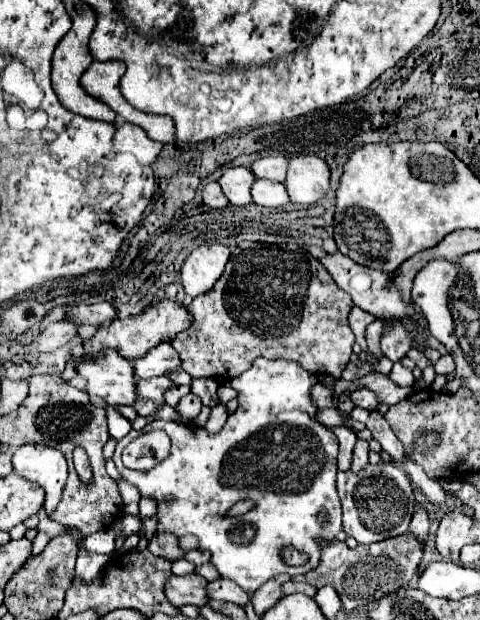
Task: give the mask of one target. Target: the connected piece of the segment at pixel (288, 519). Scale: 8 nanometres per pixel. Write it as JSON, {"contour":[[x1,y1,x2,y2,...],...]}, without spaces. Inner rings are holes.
{"contour":[[257,358,255,364,253,364,247,372,243,372,241,376,229,380,229,386,233,386,235,390,239,390,239,408,227,418,227,422,225,422,225,426,221,428,219,434,207,434,205,428,195,426,195,424,187,426,187,424,179,424,179,422,157,420,157,422,145,426,141,432,149,432,149,430,153,430,153,428,159,428,159,430,165,430,165,432,169,434,169,438,171,438,171,450,169,450,169,456,167,456,163,462,159,462,155,468,151,468,151,470,147,470,147,472,129,470,129,468,123,466,123,462,121,462,121,452,123,452,123,448,133,440,133,436,139,436,139,434,141,434,141,432,137,432,137,430,131,430,123,440,119,440,119,442,117,442,117,448,115,448,115,454,113,454,113,462,115,462,117,470,123,474,123,478,125,478,127,482,135,484,143,496,151,496,151,498,155,498,155,500,159,502,159,508,157,508,159,530,175,532,177,536,183,536,183,534,195,534,195,536,199,538,199,544,201,544,199,548,211,552,211,560,209,560,209,562,217,568,219,576,237,582,237,584,239,584,245,592,249,592,249,594,253,594,263,582,271,580,271,578,277,576,277,574,297,576,297,574,307,574,309,570,317,568,321,552,319,552,319,544,317,544,315,540,317,540,317,538,333,540,335,534,341,530,341,502,339,502,337,488,335,488,335,474,337,474,337,468,325,468,327,462,333,462,333,464,337,462,337,440,335,440,335,434,333,434,327,426,323,426,323,424,319,424,319,422,315,420,317,408,311,404,311,386,313,386,313,384,317,384,317,376,315,376,313,372,307,372,305,368,301,368,297,362],[165,496,175,496,175,502,167,502],[247,498,255,500,255,508,253,508,251,512,247,512,247,514,243,514,243,516,225,516,225,514,229,512,229,508,231,508,235,502,239,502,239,500,247,500],[321,510,327,512,327,524,325,524,325,526,319,522,319,512,321,512],[283,546,293,546,293,548,297,548,297,550,301,550,301,552,307,552,307,554,309,554,309,562,307,562,305,566,299,566,299,568,285,566,283,560,281,560,281,556,279,556,279,550,281,550]]}

